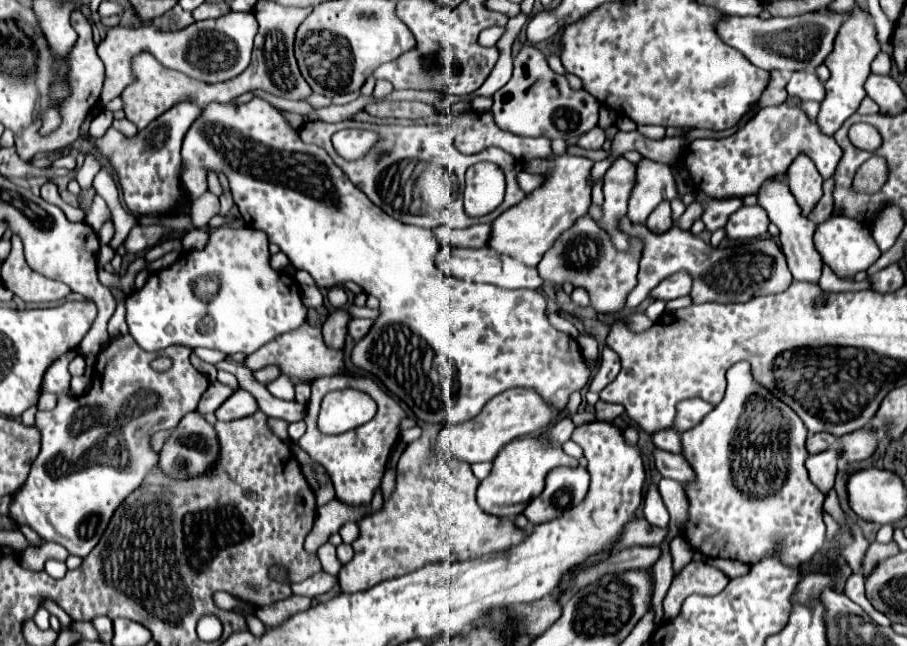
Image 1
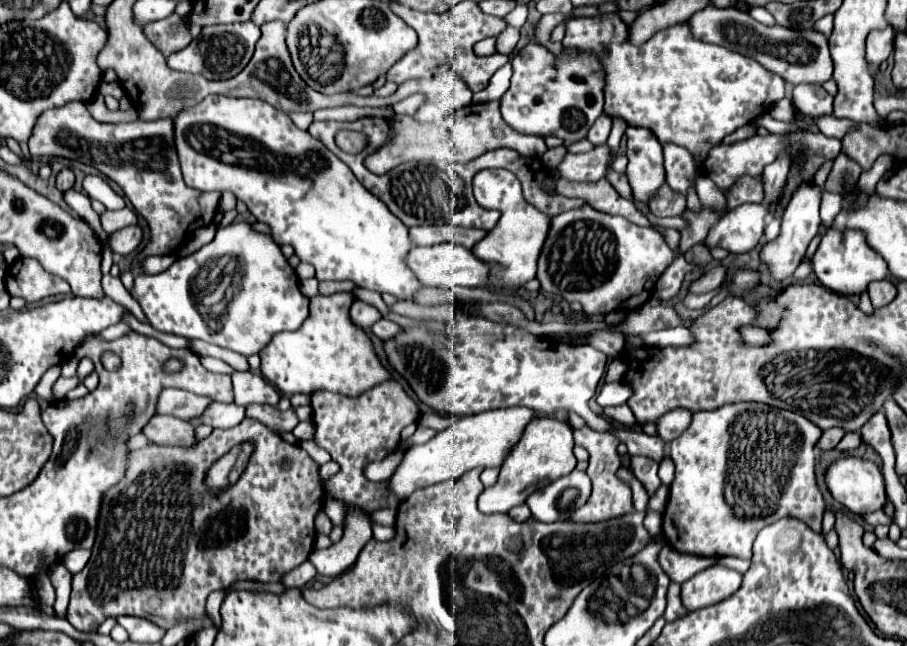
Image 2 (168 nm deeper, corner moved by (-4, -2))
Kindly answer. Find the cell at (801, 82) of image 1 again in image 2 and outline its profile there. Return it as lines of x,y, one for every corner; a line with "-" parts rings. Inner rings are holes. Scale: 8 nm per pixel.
801,84
793,88
793,104
809,116
821,116
833,112
833,96
823,86

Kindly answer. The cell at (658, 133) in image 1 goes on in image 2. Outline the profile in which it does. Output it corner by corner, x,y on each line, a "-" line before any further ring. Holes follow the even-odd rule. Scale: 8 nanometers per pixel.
663,144
663,154
665,154
667,184
675,192
687,196
689,188
695,186
699,174
695,158
689,154
689,150
683,150
681,146
673,146
673,144

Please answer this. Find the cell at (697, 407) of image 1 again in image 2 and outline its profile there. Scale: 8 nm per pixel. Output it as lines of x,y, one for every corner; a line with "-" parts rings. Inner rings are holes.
685,408
671,410
669,414
665,414
663,418
657,420
657,432
665,442
671,442
673,438
677,438
685,432
685,426
689,426
691,418
693,418
691,410
685,410

